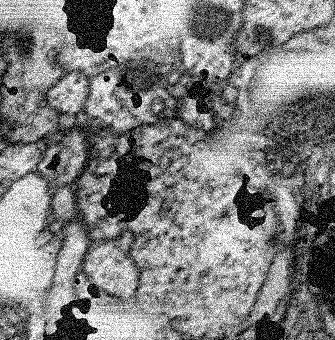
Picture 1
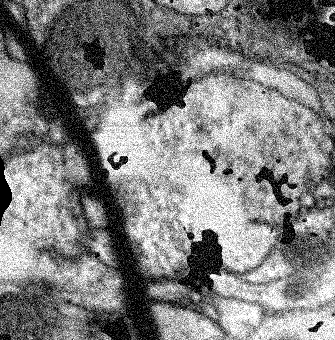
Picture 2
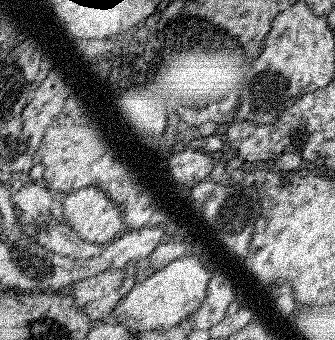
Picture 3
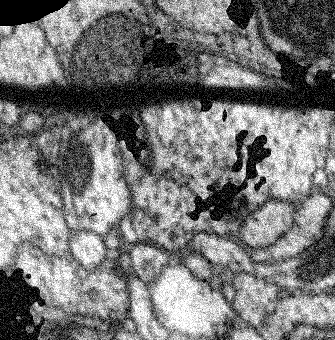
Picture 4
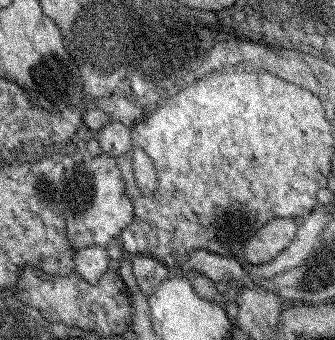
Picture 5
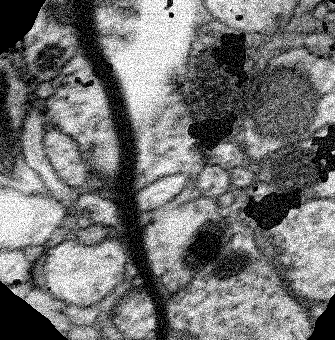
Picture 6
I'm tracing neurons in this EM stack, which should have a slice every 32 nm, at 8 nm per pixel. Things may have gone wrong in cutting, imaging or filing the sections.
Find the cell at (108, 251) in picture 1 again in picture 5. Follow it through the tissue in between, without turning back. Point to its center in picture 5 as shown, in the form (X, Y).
(263, 248)

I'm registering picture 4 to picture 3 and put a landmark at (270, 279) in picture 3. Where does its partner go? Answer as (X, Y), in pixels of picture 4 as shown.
(38, 233)

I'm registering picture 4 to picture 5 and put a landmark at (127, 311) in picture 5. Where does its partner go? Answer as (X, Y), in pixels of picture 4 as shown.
(126, 298)

